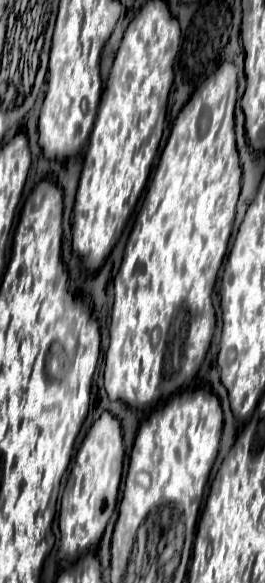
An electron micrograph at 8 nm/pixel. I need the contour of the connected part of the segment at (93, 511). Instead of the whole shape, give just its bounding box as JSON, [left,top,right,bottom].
[59,412,123,560]

